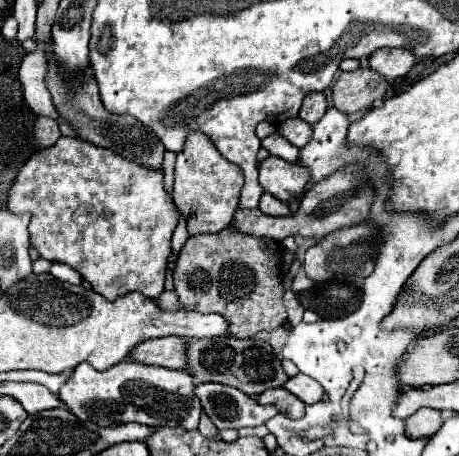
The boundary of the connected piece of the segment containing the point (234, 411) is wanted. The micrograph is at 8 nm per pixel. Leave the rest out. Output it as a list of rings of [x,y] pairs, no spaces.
[[[202,383],[196,387],[196,395],[218,429],[258,427],[278,413],[274,405],[260,405],[236,387],[220,383]]]

